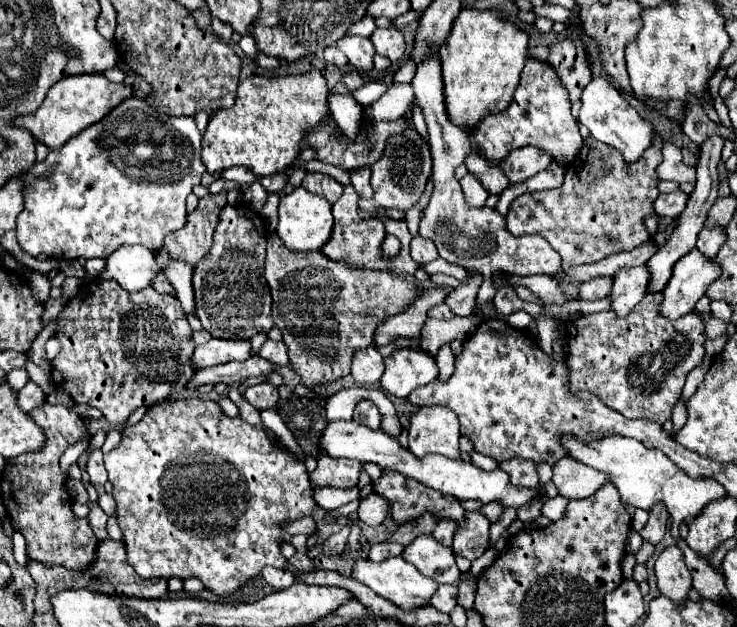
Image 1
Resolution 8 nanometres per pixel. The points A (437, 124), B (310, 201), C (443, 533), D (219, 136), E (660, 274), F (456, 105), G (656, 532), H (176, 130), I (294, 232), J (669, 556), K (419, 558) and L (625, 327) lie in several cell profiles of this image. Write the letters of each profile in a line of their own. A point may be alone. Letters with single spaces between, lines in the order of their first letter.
A
B I
C
D
E
F
G
H
J
K
L

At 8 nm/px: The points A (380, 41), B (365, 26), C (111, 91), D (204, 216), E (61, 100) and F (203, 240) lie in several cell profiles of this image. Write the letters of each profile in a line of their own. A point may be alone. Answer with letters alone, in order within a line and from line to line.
A
B
C E
D F

